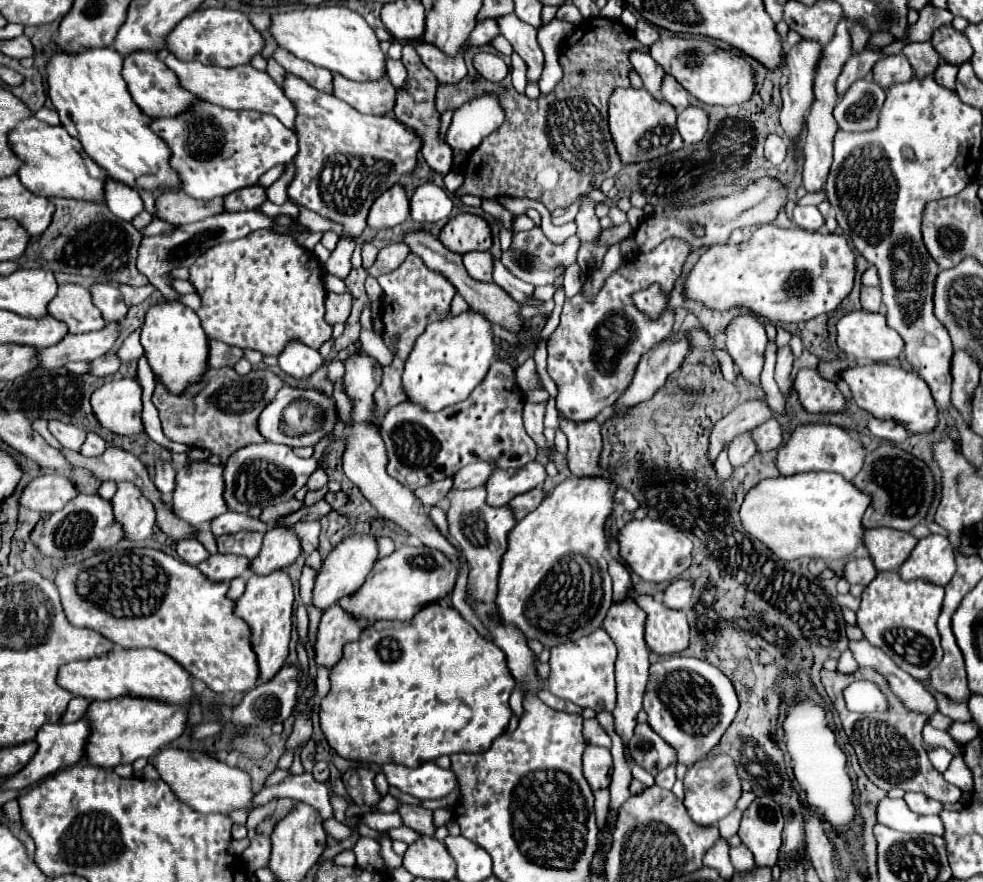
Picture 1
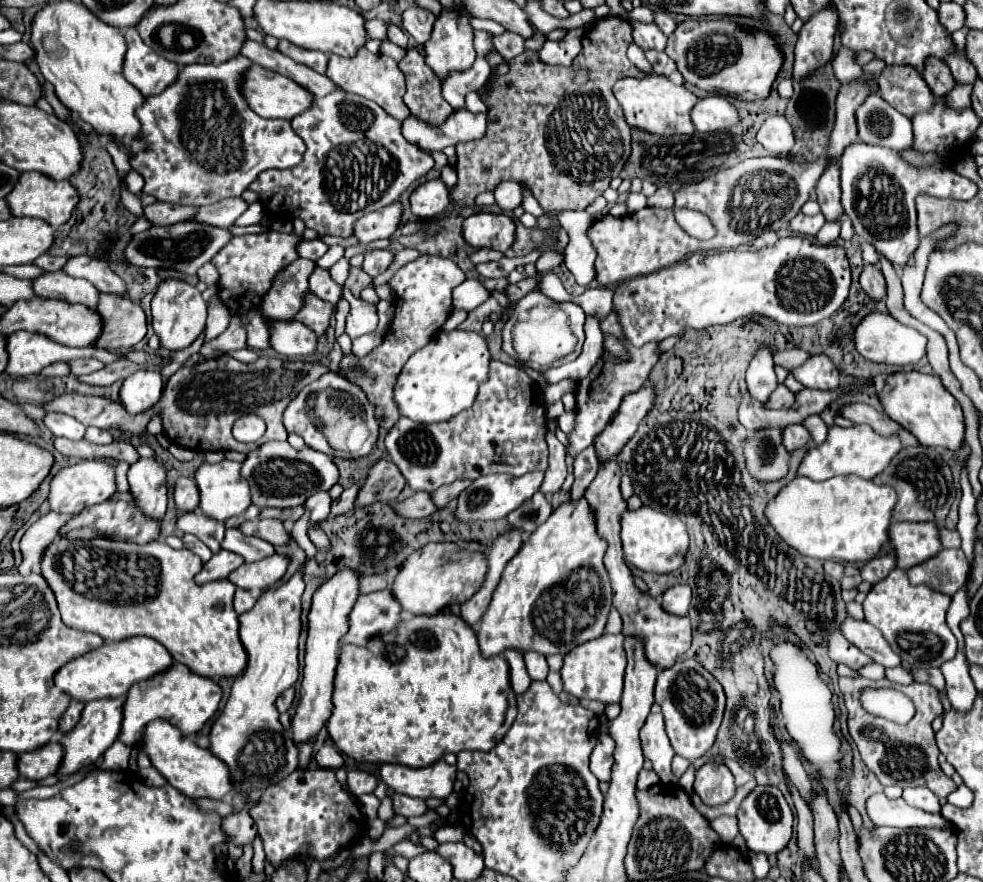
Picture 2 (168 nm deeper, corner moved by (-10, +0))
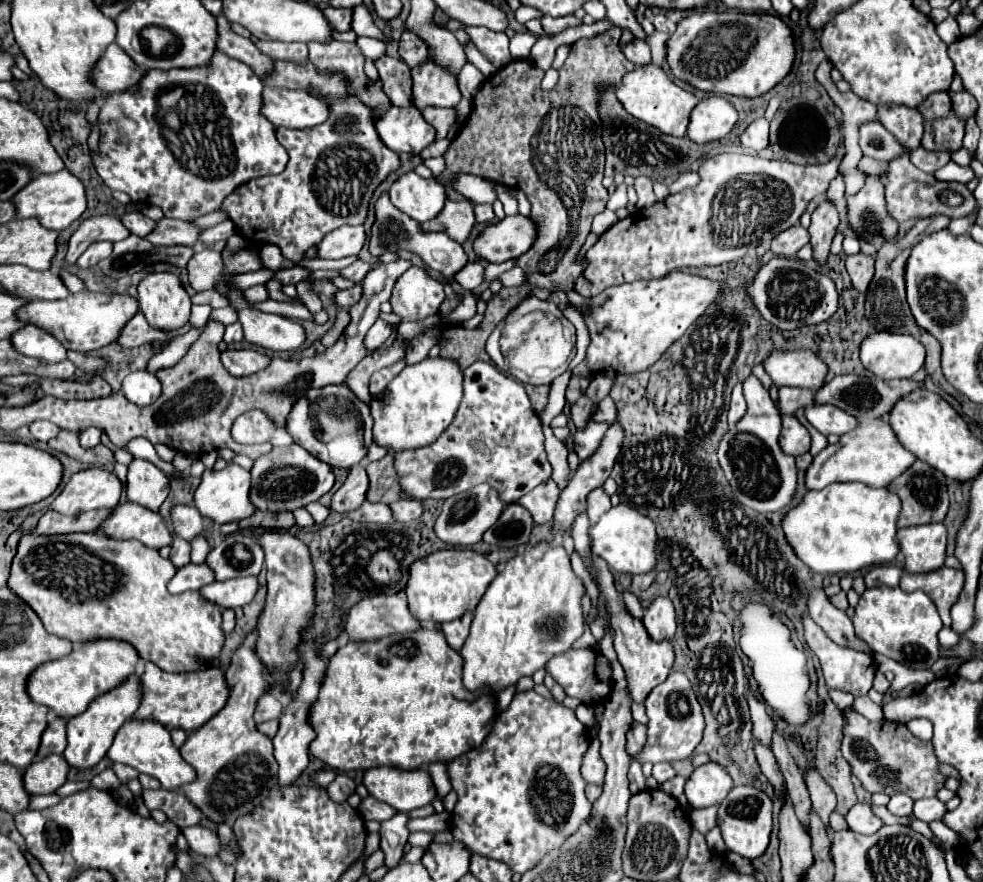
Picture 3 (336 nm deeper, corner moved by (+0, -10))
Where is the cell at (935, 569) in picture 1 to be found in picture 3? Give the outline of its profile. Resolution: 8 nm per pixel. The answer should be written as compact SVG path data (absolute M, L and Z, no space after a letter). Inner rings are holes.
M943 566L941 570L927 572L927 574L903 574L899 586L903 592L923 590L935 602L943 624L951 626L949 610L957 602L963 590L963 582L965 582L965 574L961 570Z

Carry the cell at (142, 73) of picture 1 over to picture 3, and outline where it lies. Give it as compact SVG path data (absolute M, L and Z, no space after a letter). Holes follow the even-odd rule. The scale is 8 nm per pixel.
M113 42L109 44L93 70L93 84L103 92L121 92L139 82L145 72Z

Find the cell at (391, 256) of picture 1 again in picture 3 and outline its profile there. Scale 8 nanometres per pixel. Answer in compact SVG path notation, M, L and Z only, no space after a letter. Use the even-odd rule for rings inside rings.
M355 260L353 264L349 264L347 268L339 270L339 274L351 282L359 282L365 278L365 274L369 272L369 264L367 262L361 262L361 260Z

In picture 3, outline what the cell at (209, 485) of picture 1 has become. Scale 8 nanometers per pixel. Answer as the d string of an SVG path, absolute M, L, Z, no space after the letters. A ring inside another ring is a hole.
M227 464L223 470L205 470L201 484L195 490L195 506L205 518L211 518L217 524L239 522L255 512L255 506L249 502L249 490L251 474L237 464Z

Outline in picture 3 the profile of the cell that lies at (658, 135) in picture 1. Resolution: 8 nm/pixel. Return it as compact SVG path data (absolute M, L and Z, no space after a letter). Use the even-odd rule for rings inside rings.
M655 64L641 66L641 68L635 68L629 74L625 74L625 78L621 80L621 86L617 86L617 98L621 100L621 104L625 106L625 110L631 116L641 118L643 122L647 122L671 136L685 136L687 124L689 124L689 114L699 102L699 98L695 94L673 84L667 78L667 74L663 72L663 68L655 66Z

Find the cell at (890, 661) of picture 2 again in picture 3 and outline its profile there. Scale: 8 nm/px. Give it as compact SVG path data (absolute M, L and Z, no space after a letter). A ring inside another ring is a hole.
M823 588L813 590L813 594L809 596L809 606L807 606L807 608L809 608L811 618L825 630L825 634L827 634L833 642L837 642L837 644L841 644L841 646L851 646L851 648L865 650L865 652L873 654L873 652L869 650L869 646L865 646L865 642L861 642L861 640L855 636L851 618L849 618L843 610L835 608L835 606L829 602L827 594L823 592Z

